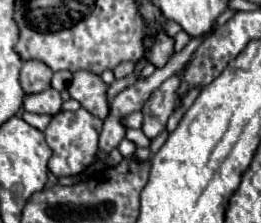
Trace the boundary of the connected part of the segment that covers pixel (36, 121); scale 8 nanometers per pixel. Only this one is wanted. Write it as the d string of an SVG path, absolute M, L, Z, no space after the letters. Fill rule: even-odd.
M27 111L21 115L21 119L23 119L25 123L29 123L31 127L39 129L39 131L45 131L45 127L47 127L49 121L51 121L51 117L47 117L47 115L33 115L33 113L27 113Z

